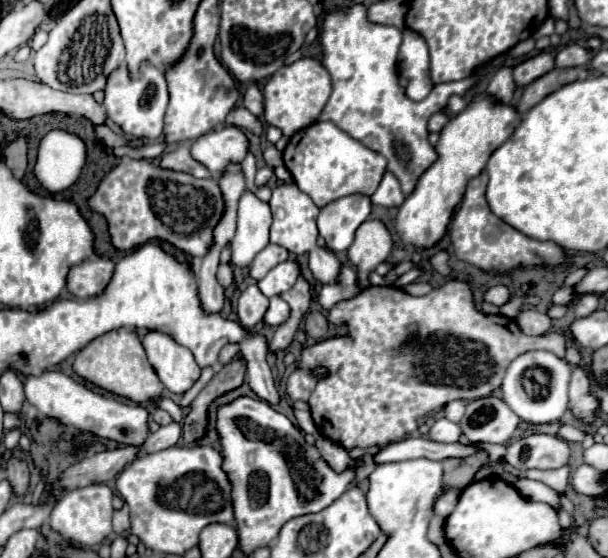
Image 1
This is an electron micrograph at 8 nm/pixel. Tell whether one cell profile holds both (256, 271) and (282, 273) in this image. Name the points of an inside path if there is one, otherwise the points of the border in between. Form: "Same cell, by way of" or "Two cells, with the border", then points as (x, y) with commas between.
Two cells, with the border (257, 282), (262, 280), (269, 273), (269, 270), (272, 270), (277, 264), (281, 264), (281, 262), (285, 262), (285, 260), (292, 257)

